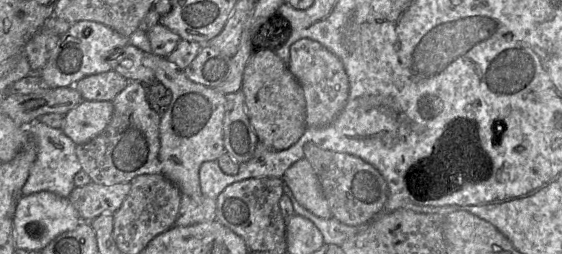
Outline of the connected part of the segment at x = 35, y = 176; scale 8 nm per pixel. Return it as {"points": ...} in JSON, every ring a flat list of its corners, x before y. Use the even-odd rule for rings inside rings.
{"points":[[39,121,29,124,27,131,37,144,37,157,22,187,22,195,48,191,60,197,69,198,76,187,74,177,82,170,76,155,77,145,61,129,49,127]]}

